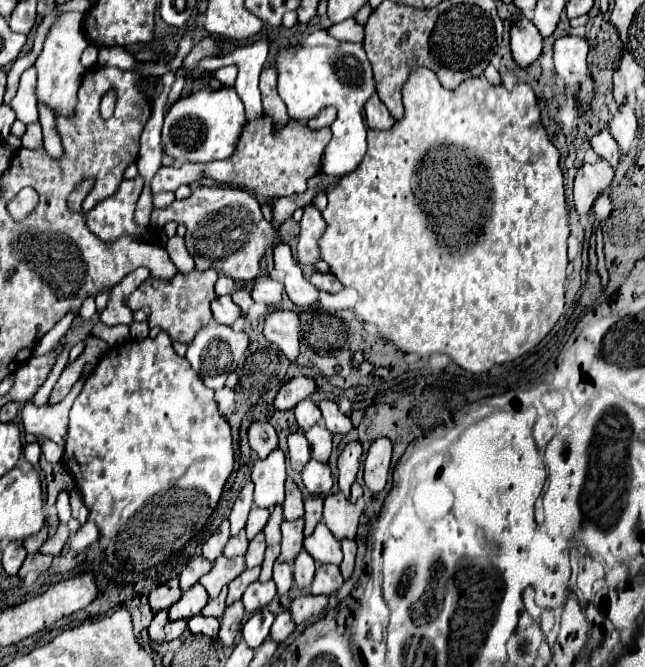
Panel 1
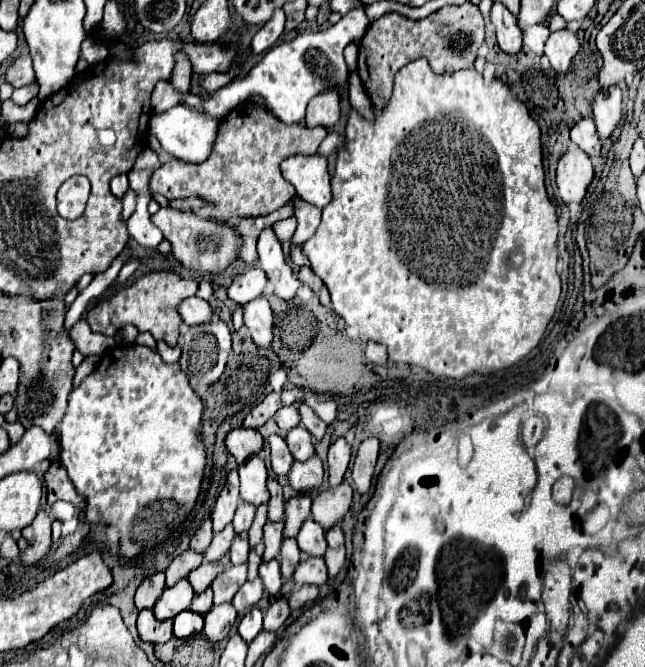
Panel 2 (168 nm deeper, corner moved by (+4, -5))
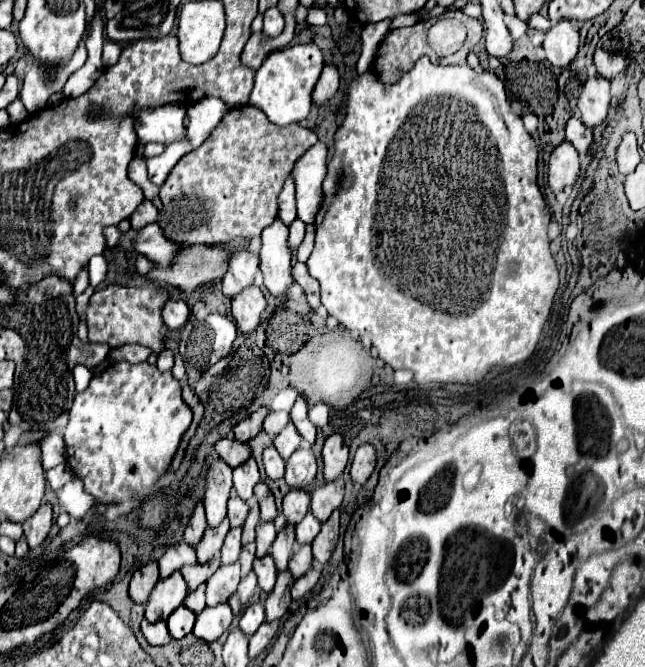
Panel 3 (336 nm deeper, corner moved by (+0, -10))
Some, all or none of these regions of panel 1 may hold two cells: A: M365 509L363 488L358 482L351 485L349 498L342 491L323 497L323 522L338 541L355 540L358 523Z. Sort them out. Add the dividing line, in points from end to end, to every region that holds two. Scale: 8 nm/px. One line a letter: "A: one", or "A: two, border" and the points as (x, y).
A: one

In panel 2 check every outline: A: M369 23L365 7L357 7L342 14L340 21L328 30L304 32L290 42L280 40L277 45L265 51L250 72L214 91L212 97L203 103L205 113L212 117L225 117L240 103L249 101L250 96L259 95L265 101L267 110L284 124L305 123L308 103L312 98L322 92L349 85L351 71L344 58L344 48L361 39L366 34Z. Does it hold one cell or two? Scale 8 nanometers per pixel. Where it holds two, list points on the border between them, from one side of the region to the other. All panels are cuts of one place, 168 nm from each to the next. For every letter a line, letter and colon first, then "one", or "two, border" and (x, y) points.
A: one

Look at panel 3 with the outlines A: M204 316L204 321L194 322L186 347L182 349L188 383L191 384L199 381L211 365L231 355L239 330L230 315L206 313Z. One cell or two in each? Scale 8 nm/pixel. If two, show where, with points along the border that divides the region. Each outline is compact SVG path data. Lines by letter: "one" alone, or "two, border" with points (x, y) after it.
A: one

